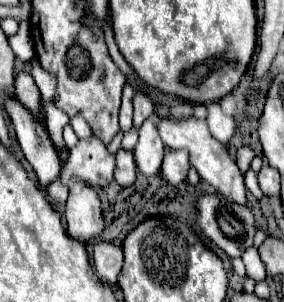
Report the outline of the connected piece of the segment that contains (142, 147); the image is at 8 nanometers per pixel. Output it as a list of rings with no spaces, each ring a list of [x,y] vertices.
[[[146,120],[138,128],[138,144],[134,148],[134,160],[136,168],[144,176],[158,176],[160,174],[160,160],[164,158],[164,142],[160,140],[160,134],[156,132],[156,124],[152,120]]]

